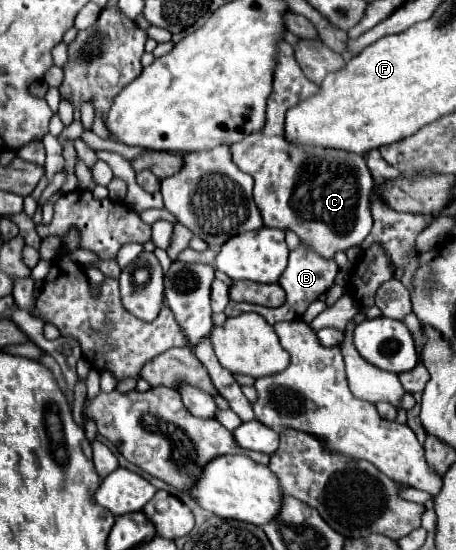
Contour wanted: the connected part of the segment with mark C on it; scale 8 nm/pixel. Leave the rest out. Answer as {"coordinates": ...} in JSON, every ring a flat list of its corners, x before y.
{"coordinates":[[286,41,278,43,276,49,276,67,274,67,274,87,268,97,268,109,266,109,266,123,260,131,254,131,246,139,232,143,232,159,234,163,254,177,254,203,262,215,262,221,266,227,276,229,290,229,300,237,300,243,308,249,316,251,324,259,332,259,336,251,346,251,350,247,358,247,364,237,370,233,372,219,370,219,370,197,374,179,366,167,366,159,360,155,342,155,342,151,326,151,316,147,290,147,282,139,282,123,284,115,290,107,294,107,298,101,314,95,318,91,318,85,312,83,306,75,302,75,296,59,294,49]]}

